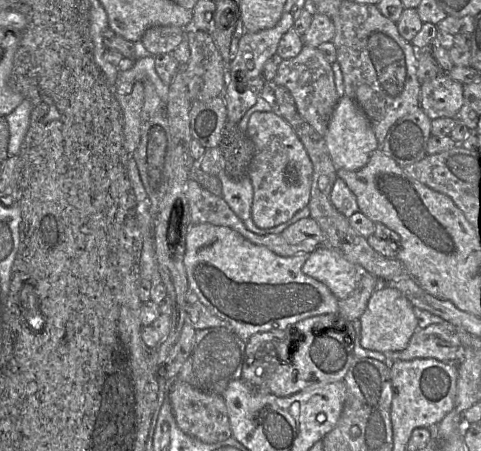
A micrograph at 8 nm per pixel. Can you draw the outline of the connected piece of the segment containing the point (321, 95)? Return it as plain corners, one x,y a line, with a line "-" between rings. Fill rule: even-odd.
303,45
296,57
280,60
276,75
271,83
285,87
293,97
300,116
321,136
325,137
328,124
340,98
336,92
331,64
319,49

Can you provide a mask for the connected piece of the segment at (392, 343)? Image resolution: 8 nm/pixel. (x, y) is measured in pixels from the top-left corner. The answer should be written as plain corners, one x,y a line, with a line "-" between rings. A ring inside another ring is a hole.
383,283
372,293
359,320
360,345
364,349
382,353
403,351
419,328
416,308
399,290

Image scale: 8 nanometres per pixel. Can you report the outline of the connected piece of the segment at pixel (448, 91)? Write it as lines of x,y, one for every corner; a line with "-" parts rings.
439,73
420,86
419,107
432,121
456,118
463,105
463,85
448,74

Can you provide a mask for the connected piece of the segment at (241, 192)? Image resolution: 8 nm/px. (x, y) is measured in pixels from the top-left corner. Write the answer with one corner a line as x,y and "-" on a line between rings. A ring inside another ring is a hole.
224,172
218,176
222,184
222,197
228,203
233,212
243,221
246,228
256,234
281,234
290,225
302,218
311,217
308,206
298,211
289,221
273,228
259,228
252,218
253,186
250,176
241,181
233,181

